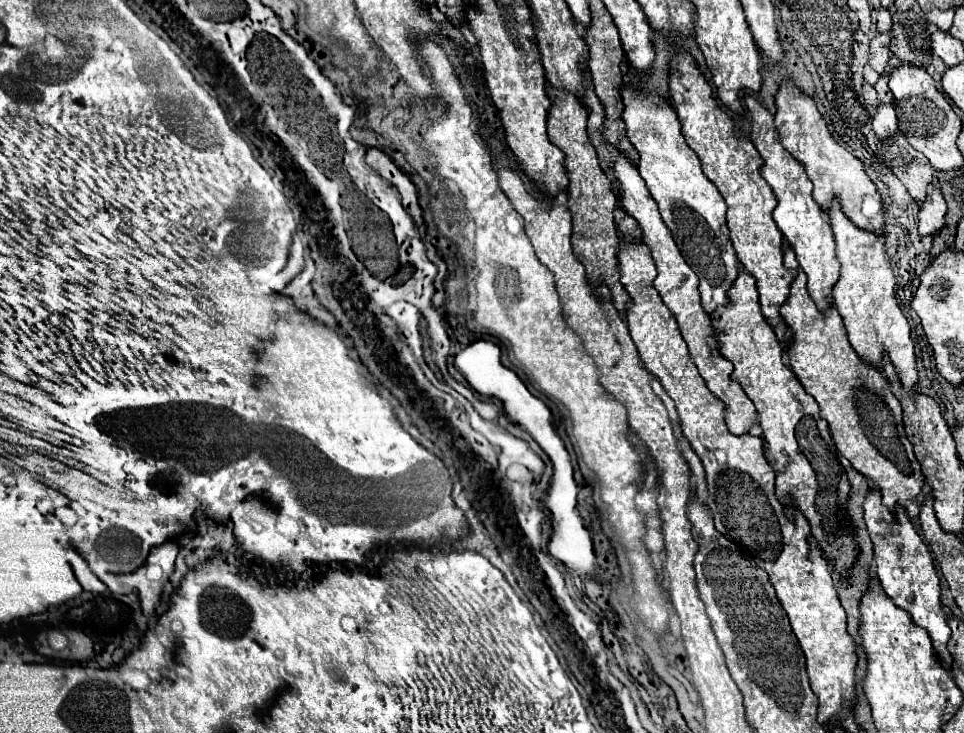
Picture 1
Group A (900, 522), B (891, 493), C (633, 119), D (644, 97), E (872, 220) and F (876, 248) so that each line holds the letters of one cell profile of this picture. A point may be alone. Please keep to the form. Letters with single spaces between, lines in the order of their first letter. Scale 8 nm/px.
A
B
C D
E
F

